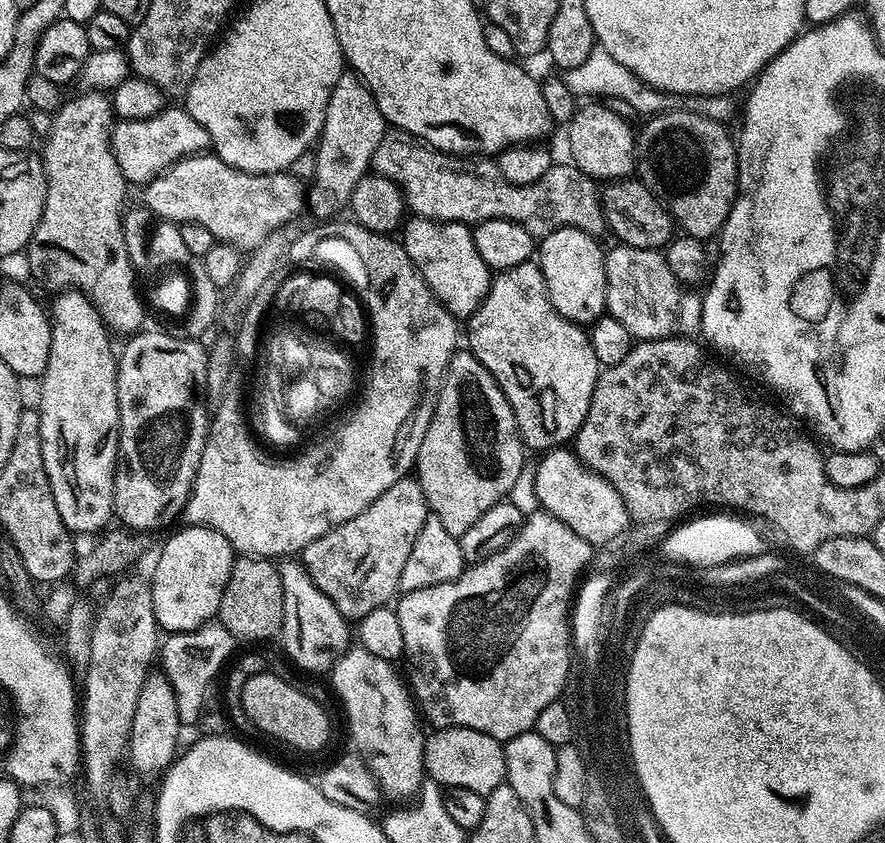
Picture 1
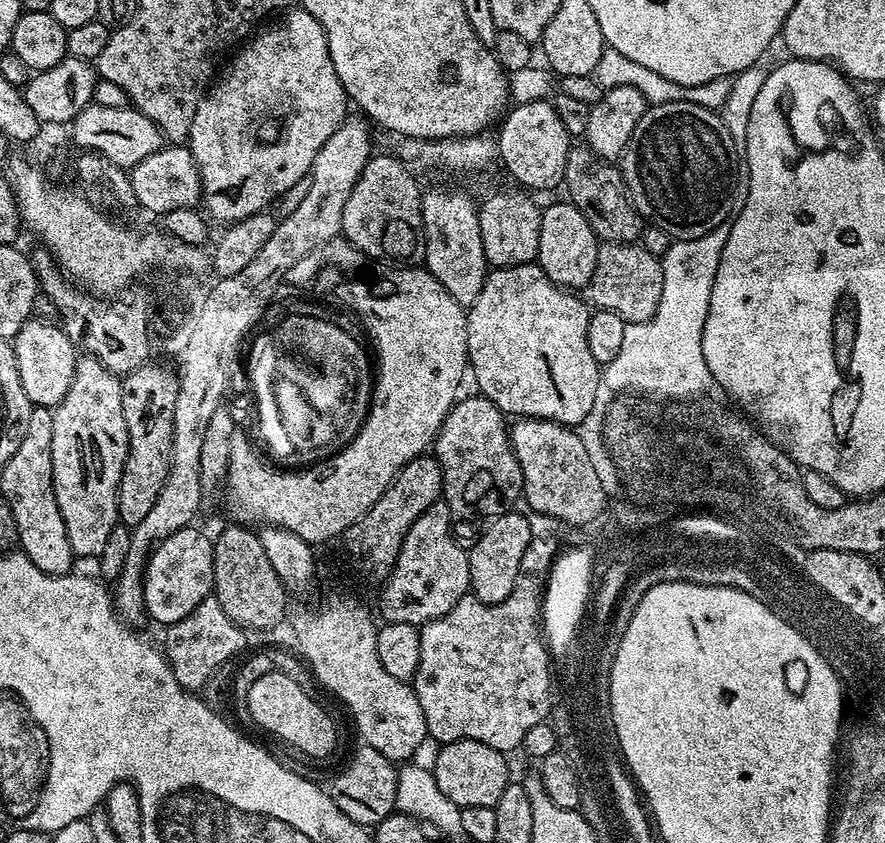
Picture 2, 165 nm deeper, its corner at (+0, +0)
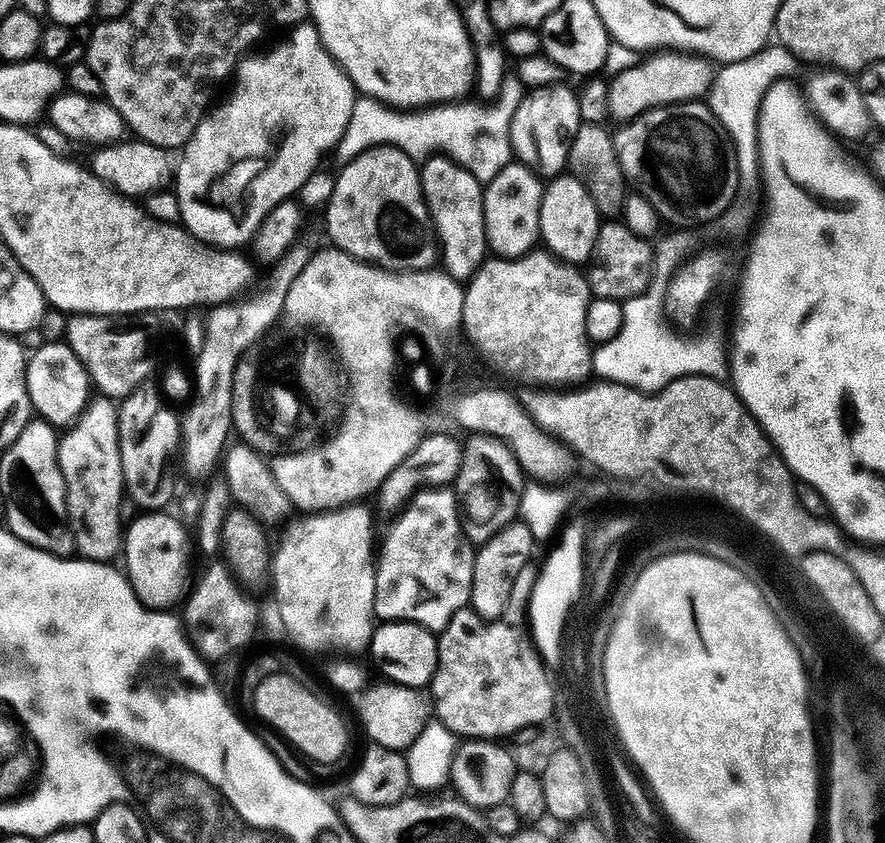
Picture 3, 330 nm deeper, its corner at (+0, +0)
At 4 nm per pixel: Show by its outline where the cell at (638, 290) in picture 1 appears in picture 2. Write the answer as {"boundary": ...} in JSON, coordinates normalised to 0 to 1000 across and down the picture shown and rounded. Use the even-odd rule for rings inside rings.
{"boundary":[[[682,287],[675,293],[673,314],[667,348],[677,364],[689,365],[706,382],[730,382],[744,368],[748,353],[750,316],[747,305],[734,301],[722,288],[693,289]]]}

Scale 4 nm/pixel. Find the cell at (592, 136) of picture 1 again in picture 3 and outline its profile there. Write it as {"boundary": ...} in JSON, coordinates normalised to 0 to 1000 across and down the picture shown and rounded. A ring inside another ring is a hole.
{"boundary":[[[741,59],[729,66],[732,66],[729,71],[728,68],[720,70],[719,76],[712,78],[712,83],[703,83],[703,88],[687,95],[689,134],[693,139],[697,138],[697,144],[712,144],[718,138],[724,138],[727,133],[734,132],[736,128],[747,128],[754,123],[775,123],[799,115],[807,91],[806,72],[801,71],[799,66],[769,59]]]}

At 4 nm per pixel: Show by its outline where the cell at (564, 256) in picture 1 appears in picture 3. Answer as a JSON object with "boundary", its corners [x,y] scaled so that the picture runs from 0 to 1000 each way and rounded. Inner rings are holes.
{"boundary":[[[634,206],[623,210],[615,218],[610,246],[610,285],[624,302],[644,313],[659,314],[669,302],[679,265],[680,253],[673,248],[671,235],[667,235],[662,221],[651,209]]]}

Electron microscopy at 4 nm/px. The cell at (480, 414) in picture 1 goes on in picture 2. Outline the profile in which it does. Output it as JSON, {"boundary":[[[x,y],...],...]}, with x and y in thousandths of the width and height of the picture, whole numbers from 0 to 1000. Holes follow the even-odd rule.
{"boundary":[[[537,467],[516,473],[506,495],[499,501],[490,523],[490,540],[502,559],[501,592],[507,604],[516,613],[551,612],[559,614],[580,601],[583,592],[590,588],[592,581],[592,563],[583,542],[583,533],[579,530],[579,518],[575,504],[569,504],[571,490],[560,478],[546,467]]]}

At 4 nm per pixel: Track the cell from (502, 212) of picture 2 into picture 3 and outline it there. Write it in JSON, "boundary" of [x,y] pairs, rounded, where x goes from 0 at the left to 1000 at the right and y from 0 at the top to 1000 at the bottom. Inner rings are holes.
{"boundary":[[[575,192],[558,211],[547,218],[547,267],[549,268],[549,282],[551,293],[562,305],[582,306],[593,304],[607,293],[610,285],[610,246],[615,234],[615,218],[611,210],[601,200],[586,192]]]}

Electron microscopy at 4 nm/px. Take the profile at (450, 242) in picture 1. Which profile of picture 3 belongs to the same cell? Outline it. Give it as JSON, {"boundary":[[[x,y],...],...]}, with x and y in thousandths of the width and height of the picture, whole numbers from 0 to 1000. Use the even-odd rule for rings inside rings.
{"boundary":[[[489,183],[473,196],[475,219],[488,267],[493,269],[495,304],[501,321],[514,332],[532,332],[553,302],[547,267],[547,218],[531,202],[515,195],[507,185]]]}

